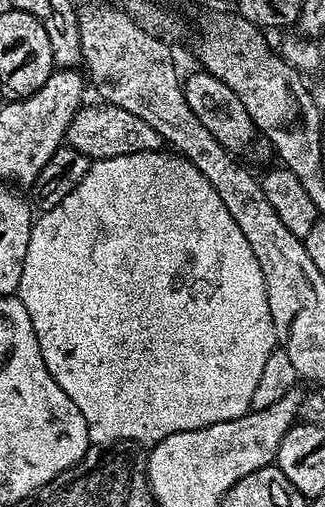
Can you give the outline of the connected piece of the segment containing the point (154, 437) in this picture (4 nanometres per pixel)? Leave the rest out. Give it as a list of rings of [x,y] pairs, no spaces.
[[[165,149],[92,160],[76,189],[67,193],[55,209],[36,216],[16,298],[20,299],[23,309],[27,309],[27,317],[31,317],[47,373],[55,377],[55,385],[59,385],[59,389],[75,401],[79,413],[83,413],[89,441],[93,445],[152,445],[171,437],[171,433],[203,429],[219,421],[235,421],[250,414],[261,370],[267,357],[271,357],[271,353],[279,347],[275,325],[271,321],[271,305],[267,305],[263,269],[259,269],[259,261],[251,245],[247,245],[247,237],[243,237],[239,225],[235,225],[235,217],[227,213],[227,205],[219,201],[219,193],[215,193],[211,181],[207,181],[207,177],[203,177],[203,173],[199,173],[189,159]]]

